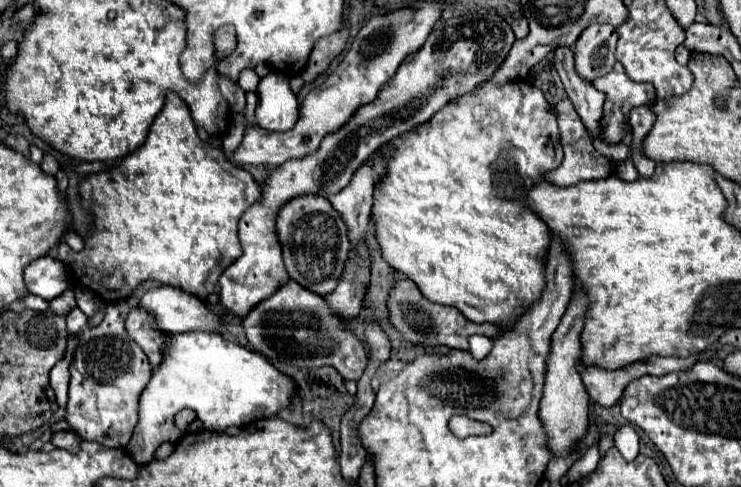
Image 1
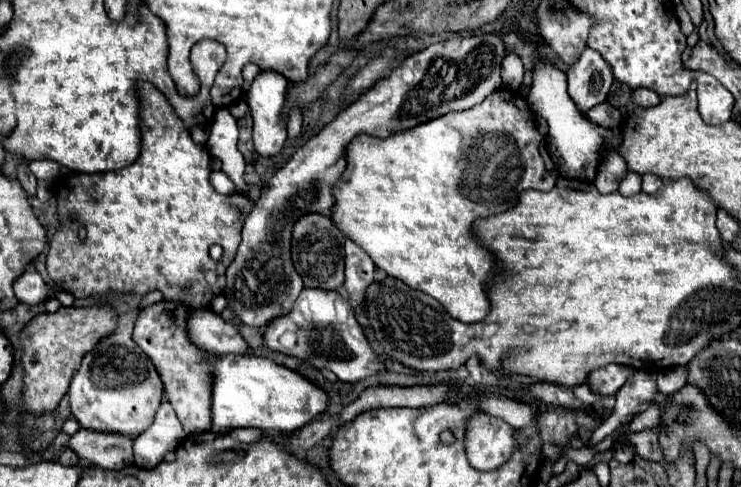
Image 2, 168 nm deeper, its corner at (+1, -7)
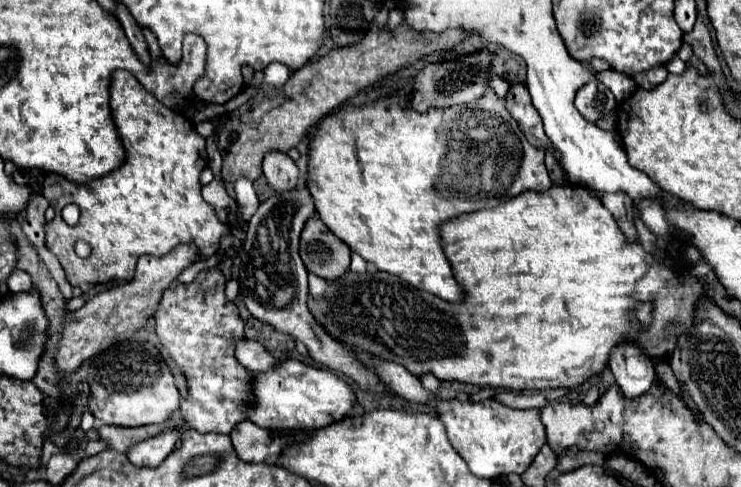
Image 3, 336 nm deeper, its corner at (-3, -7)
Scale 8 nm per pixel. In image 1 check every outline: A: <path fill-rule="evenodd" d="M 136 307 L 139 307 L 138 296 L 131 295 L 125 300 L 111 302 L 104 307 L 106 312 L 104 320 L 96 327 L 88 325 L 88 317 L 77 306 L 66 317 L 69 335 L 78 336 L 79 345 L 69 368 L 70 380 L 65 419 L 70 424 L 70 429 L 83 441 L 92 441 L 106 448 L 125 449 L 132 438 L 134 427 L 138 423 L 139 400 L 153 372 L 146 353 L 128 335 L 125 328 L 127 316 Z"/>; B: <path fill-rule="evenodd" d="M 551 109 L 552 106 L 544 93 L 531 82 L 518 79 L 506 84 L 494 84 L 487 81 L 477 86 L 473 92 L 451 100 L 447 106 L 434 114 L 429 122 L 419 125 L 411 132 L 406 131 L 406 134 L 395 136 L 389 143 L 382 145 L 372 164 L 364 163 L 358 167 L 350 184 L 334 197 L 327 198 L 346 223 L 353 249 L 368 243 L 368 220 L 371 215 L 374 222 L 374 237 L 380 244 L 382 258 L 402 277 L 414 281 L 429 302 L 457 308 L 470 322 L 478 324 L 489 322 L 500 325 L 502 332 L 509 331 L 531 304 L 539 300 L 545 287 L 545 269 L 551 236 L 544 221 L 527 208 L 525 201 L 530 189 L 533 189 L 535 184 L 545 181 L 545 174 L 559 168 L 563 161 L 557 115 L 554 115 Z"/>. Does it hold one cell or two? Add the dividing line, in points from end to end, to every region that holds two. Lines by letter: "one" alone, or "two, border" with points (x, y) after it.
A: one
B: two, border (378, 154), (384, 162), (384, 173), (374, 184), (371, 214)

